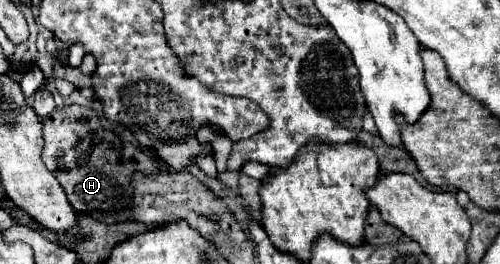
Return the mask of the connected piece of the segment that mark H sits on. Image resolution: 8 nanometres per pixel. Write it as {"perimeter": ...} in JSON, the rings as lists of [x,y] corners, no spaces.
{"perimeter":[[[79,104],[55,108],[53,114],[43,118],[43,140],[41,160],[59,178],[67,176],[67,184],[61,186],[71,206],[105,224],[131,220],[133,192],[129,190],[129,176],[135,170],[151,174],[159,168],[153,158],[143,154],[123,136],[105,130],[95,110]]]}

